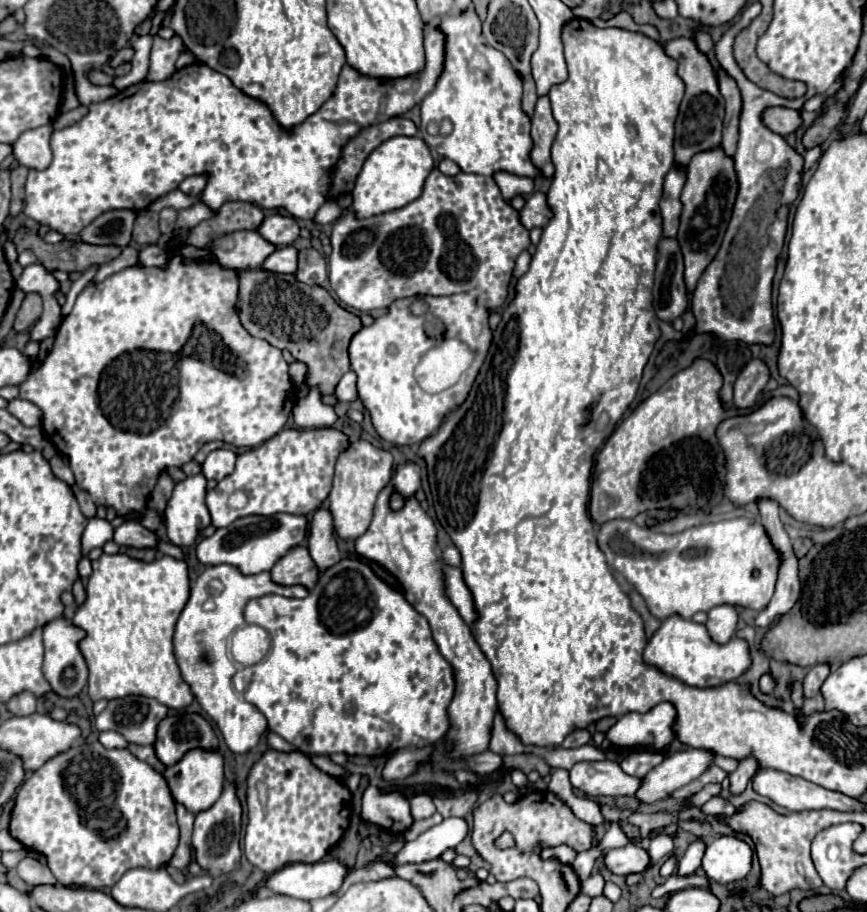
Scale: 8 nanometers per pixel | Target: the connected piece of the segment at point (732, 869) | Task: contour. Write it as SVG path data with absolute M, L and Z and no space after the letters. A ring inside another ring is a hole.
M723 835L715 839L703 857L705 875L719 885L733 885L741 881L751 871L751 847L735 837Z

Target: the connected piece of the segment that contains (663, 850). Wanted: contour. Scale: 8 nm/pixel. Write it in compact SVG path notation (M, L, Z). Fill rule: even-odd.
M661 835L661 837L655 837L653 841L651 841L651 845L649 845L649 849L647 849L647 853L649 853L649 867L653 867L653 865L657 865L667 853L671 853L673 851L673 841L669 839L669 837L665 837L665 835Z

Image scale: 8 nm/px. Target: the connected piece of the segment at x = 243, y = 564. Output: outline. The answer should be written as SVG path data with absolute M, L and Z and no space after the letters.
M277 513L273 517L241 517L233 521L229 527L217 529L211 537L205 537L199 541L195 553L199 563L203 565L235 565L241 569L243 575L257 575L263 571L269 571L277 559L281 559L291 547L299 545L305 539L307 519L289 515L289 513Z

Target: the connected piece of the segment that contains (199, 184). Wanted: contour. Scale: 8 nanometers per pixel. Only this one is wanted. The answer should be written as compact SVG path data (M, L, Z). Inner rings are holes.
M193 175L193 177L187 177L179 185L179 191L183 191L185 195L191 195L191 197L197 197L205 189L205 183L207 183L207 177L205 175Z

